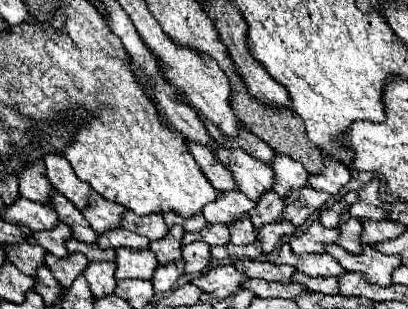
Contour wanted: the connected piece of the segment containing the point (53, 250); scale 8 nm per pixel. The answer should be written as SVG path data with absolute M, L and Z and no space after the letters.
M60 222L54 230L44 230L44 232L34 232L28 242L32 244L38 244L42 248L46 248L50 254L58 256L58 258L66 258L70 256L66 252L66 240L72 238L72 230L70 226L66 226L64 222Z

